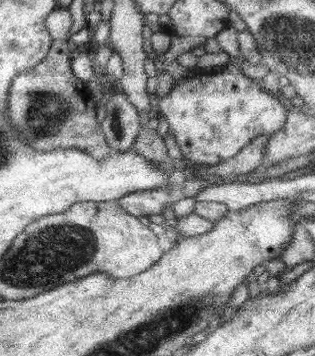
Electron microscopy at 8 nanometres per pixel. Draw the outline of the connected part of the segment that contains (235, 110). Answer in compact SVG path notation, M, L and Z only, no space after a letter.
M230 61L220 72L205 74L191 71L181 83L174 83L171 92L157 103L157 111L165 116L172 129L183 158L192 166L215 166L231 160L251 140L260 135L273 135L287 122L287 113L283 99L277 99L267 93L260 81L254 80L238 68L236 62Z

